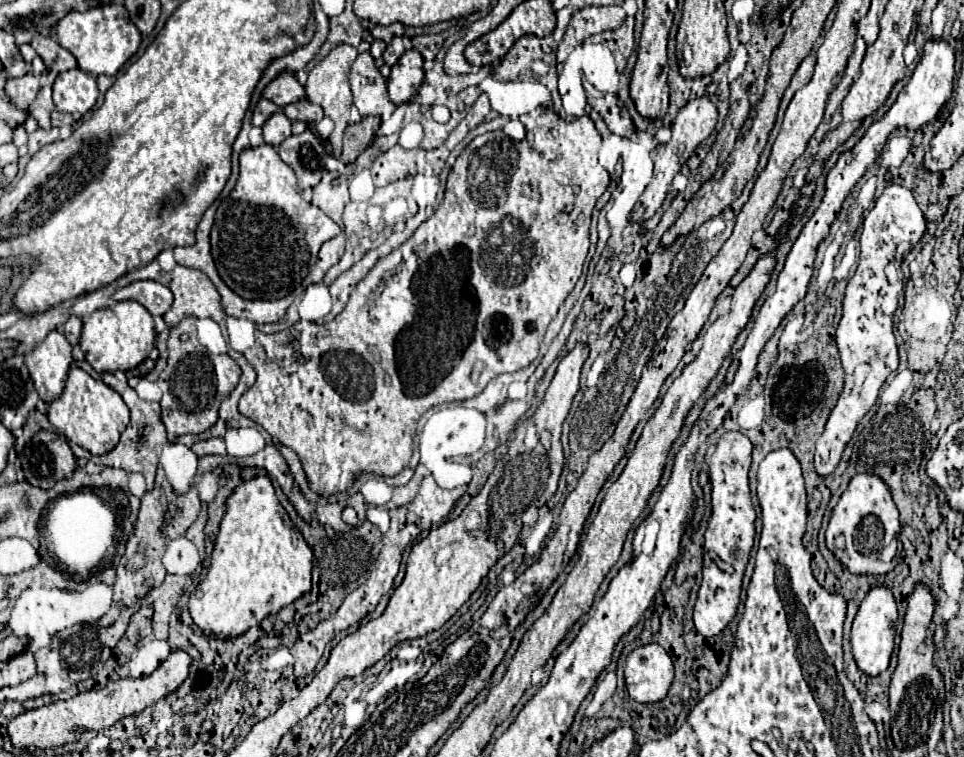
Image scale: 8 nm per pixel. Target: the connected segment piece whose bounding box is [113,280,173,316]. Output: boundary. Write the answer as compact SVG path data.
M139 280L113 294L113 300L135 300L143 304L153 316L163 316L173 304L173 294L167 286L153 280Z

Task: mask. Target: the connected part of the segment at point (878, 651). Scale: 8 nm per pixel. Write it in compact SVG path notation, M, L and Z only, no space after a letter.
M875 586L869 590L869 594L865 596L865 600L861 602L859 606L859 612L853 620L853 628L851 628L851 646L853 646L853 656L855 656L855 662L857 666L867 674L867 676L877 676L881 674L883 670L887 670L889 666L889 658L893 654L893 648L895 648L895 626L893 622L897 622L897 604L895 604L895 598L891 594L889 588L885 586Z

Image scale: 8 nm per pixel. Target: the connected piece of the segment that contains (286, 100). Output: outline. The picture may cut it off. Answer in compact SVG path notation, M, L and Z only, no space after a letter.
M283 70L277 74L277 78L273 82L269 82L263 90L263 98L275 102L279 108L297 102L301 98L305 98L305 88L297 82L297 78L289 72Z

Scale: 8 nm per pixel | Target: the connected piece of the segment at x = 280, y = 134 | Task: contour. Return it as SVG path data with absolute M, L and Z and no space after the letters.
M277 110L265 124L263 124L263 138L271 146L279 146L285 138L291 136L291 120L285 116L283 110Z

